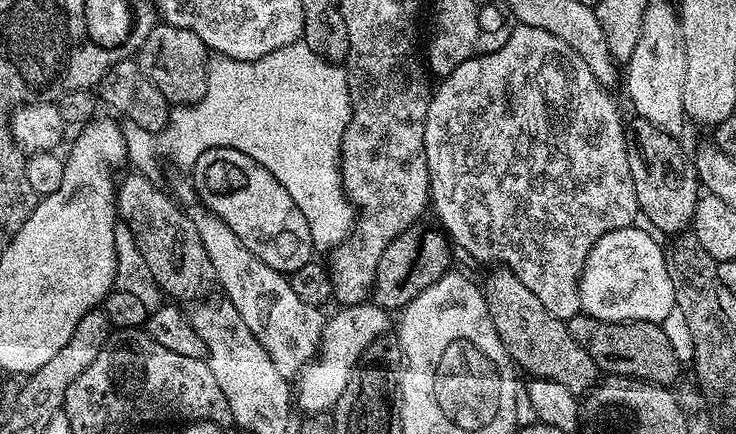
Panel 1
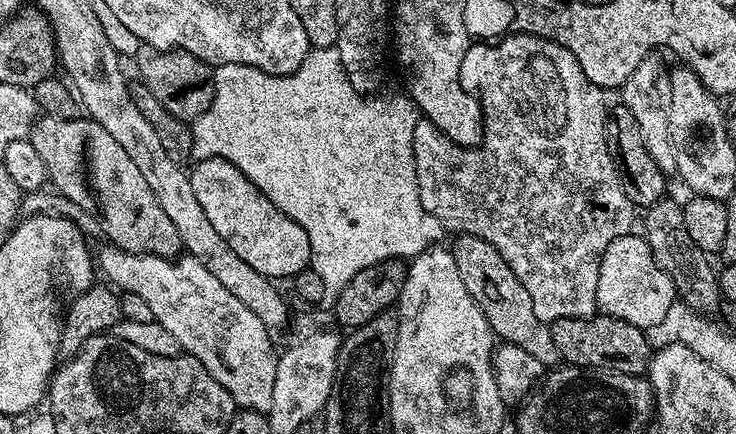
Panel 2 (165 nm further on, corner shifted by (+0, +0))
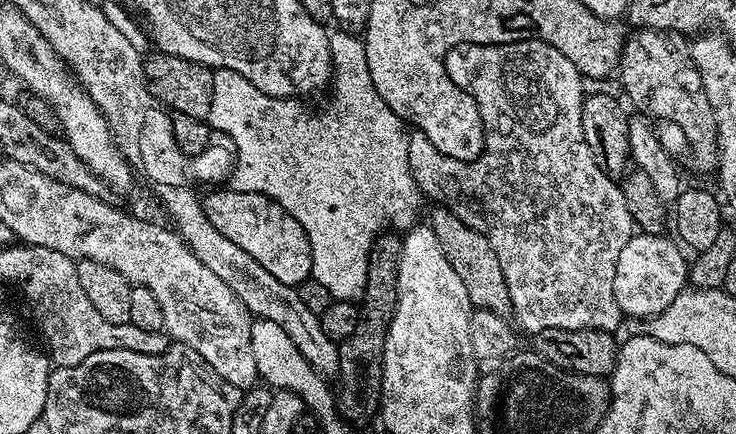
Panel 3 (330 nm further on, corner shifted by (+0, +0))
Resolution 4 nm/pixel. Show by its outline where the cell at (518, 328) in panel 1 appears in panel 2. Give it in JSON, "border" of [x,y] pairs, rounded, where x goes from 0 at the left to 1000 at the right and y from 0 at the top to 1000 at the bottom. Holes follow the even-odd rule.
{"border":[[[621,541],[615,562],[611,562],[611,578],[617,594],[617,613],[622,613],[622,631],[628,650],[633,650],[633,668],[639,668],[639,687],[649,696],[649,714],[660,733],[660,742],[668,756],[670,776],[678,779],[686,793],[697,793],[708,806],[720,813],[720,825],[731,825],[742,843],[750,843],[761,829],[758,806],[753,797],[750,758],[743,747],[738,747],[726,724],[726,696],[704,650],[704,631],[688,613],[688,594],[648,544]]]}

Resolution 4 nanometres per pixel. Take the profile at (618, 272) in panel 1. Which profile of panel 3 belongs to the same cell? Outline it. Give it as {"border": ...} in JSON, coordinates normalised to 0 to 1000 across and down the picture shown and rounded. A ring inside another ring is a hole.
{"border":[[[860,539],[851,567],[845,567],[845,585],[840,585],[840,613],[834,622],[834,687],[849,730],[879,733],[899,724],[899,714],[905,714],[905,705],[910,705],[910,696],[916,696],[916,687],[921,687],[921,677],[929,671],[935,654],[936,601],[929,601],[929,590],[924,583],[925,565],[918,558],[912,562],[905,546],[902,539]]]}

